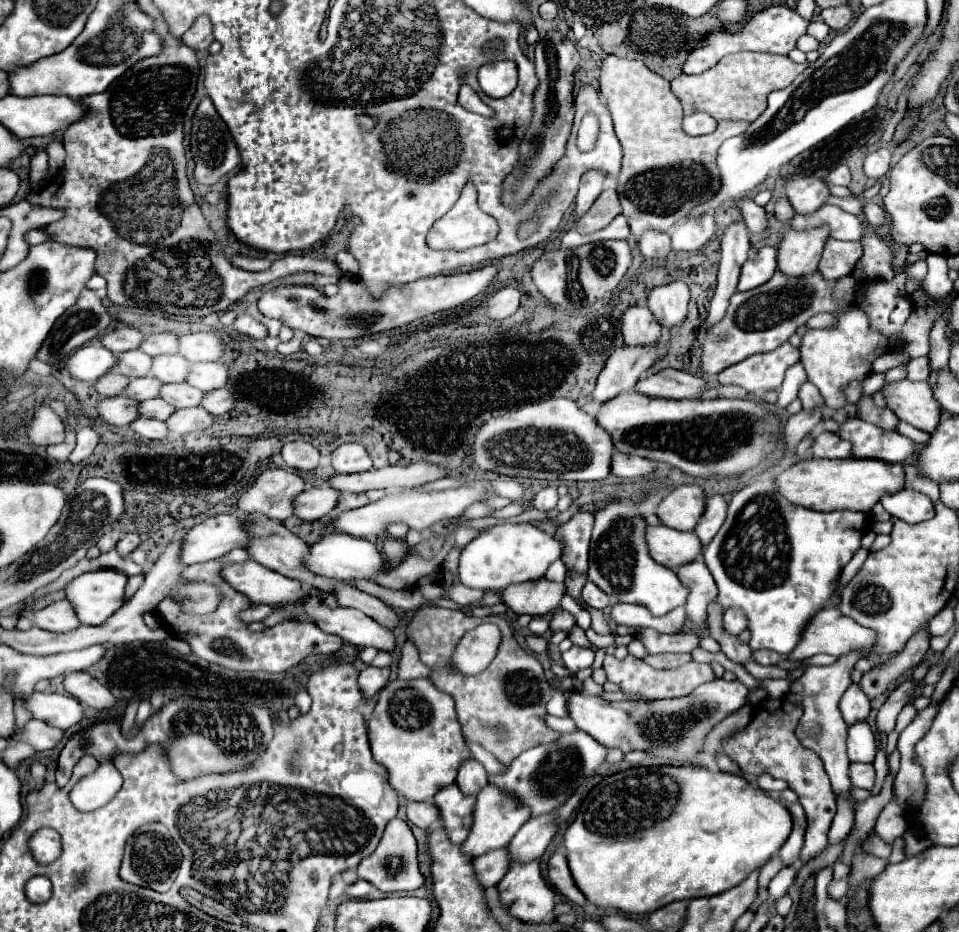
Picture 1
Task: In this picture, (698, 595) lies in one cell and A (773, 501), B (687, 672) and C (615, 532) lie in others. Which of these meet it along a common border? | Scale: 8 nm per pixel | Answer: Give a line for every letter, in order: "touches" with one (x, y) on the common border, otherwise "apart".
A: touches (712, 576)
B: apart
C: touches (684, 584)

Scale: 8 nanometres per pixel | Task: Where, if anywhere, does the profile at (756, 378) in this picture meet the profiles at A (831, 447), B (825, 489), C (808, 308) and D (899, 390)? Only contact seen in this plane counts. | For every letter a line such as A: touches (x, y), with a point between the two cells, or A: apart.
A: apart
B: apart
C: touches (749, 356)
D: apart

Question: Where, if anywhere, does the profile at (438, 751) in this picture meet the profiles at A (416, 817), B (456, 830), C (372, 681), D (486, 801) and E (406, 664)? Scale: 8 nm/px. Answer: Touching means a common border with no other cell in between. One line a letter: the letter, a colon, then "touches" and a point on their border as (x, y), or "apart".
A: touches (421, 801)
B: touches (440, 789)
C: touches (382, 688)
D: apart
E: touches (411, 678)

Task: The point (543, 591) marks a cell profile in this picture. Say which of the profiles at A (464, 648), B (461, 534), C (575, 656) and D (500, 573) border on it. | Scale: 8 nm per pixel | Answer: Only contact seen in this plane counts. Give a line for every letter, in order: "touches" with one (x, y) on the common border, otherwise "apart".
A: apart
B: apart
C: apart
D: touches (523, 582)

